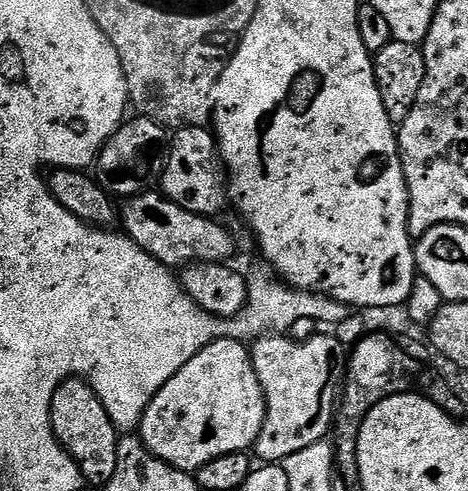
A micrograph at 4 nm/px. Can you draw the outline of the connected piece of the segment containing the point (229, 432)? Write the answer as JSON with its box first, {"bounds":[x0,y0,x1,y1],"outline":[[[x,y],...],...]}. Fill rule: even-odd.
{"bounds":[137,340,267,474],"outline":[[[214,340],[209,346],[202,348],[193,359],[185,362],[185,366],[181,366],[181,370],[177,370],[177,374],[173,374],[173,378],[169,378],[169,382],[165,382],[165,386],[161,386],[161,390],[153,398],[153,402],[149,402],[149,406],[145,410],[143,421],[139,423],[137,429],[137,435],[142,440],[143,445],[159,460],[164,460],[166,464],[171,464],[183,472],[195,474],[198,473],[201,466],[205,466],[205,462],[213,462],[213,458],[221,458],[221,454],[247,452],[254,445],[256,438],[261,434],[266,413],[267,399],[261,390],[261,382],[257,378],[257,370],[251,361],[248,345],[242,340]]]}

